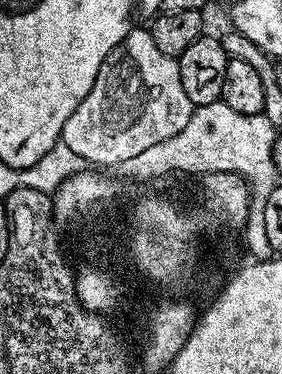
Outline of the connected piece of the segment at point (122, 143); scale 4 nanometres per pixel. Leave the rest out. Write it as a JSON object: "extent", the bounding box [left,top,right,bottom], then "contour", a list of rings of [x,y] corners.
{"extent":[60,29,193,168],"contour":[[[133,29],[122,42],[110,49],[106,61],[102,61],[102,69],[98,69],[98,77],[90,93],[86,93],[82,105],[70,113],[60,138],[70,149],[74,149],[74,153],[78,153],[78,157],[84,159],[85,164],[119,168],[130,161],[130,157],[138,157],[138,153],[150,149],[150,145],[158,145],[158,141],[166,141],[166,137],[182,133],[193,110],[190,97],[186,97],[186,89],[182,89],[179,62],[154,45],[151,30]]]}

